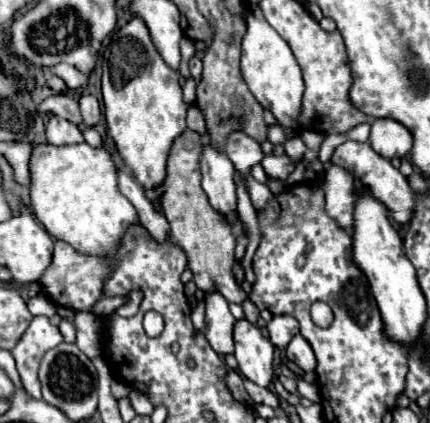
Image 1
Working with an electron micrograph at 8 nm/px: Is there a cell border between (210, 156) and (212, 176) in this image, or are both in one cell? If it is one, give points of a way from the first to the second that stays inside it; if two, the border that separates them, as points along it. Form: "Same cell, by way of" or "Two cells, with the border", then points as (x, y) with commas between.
Same cell, by way of (214, 174)

